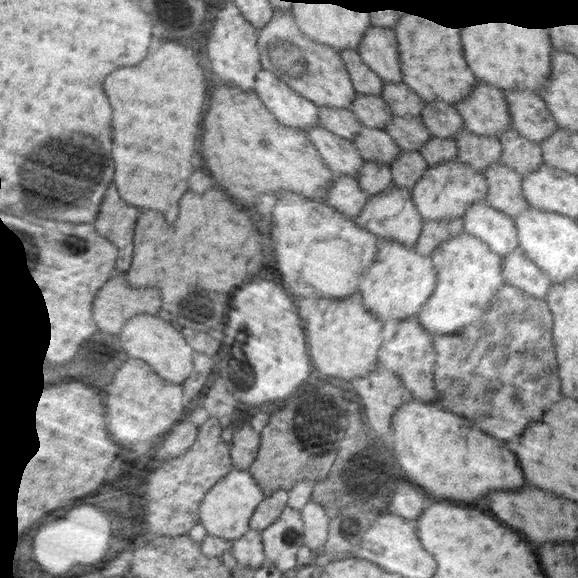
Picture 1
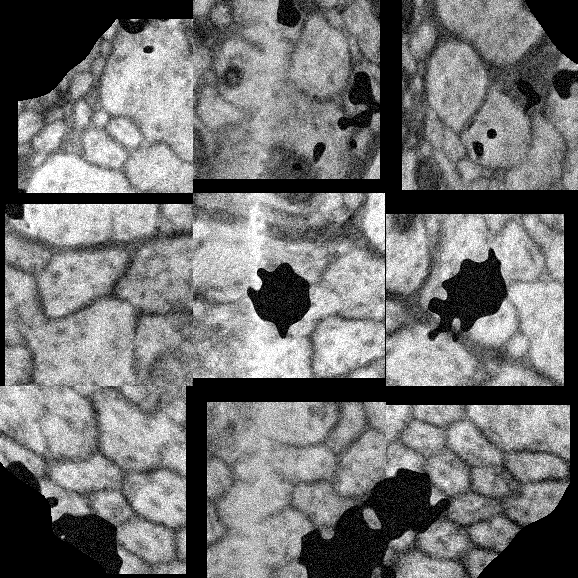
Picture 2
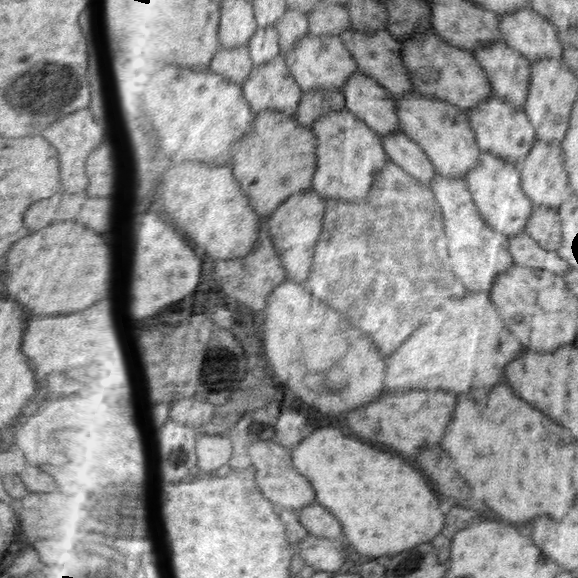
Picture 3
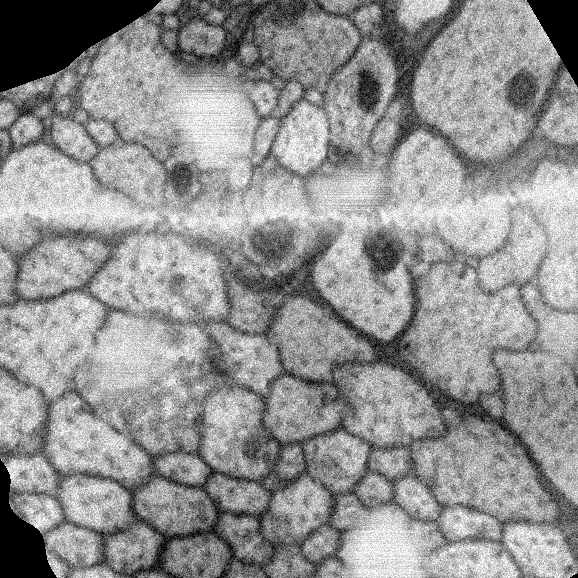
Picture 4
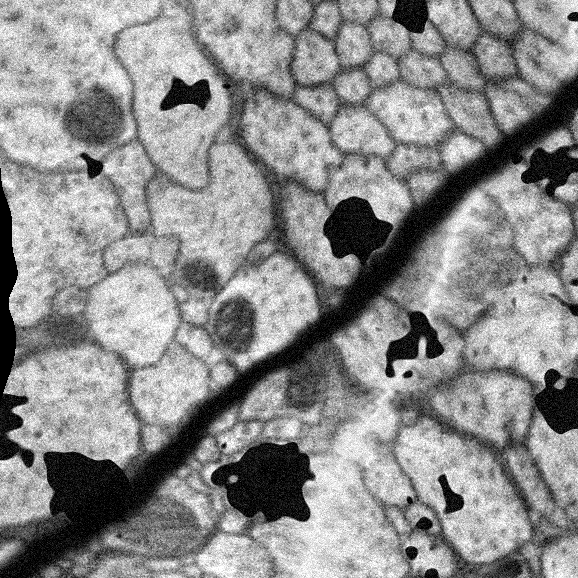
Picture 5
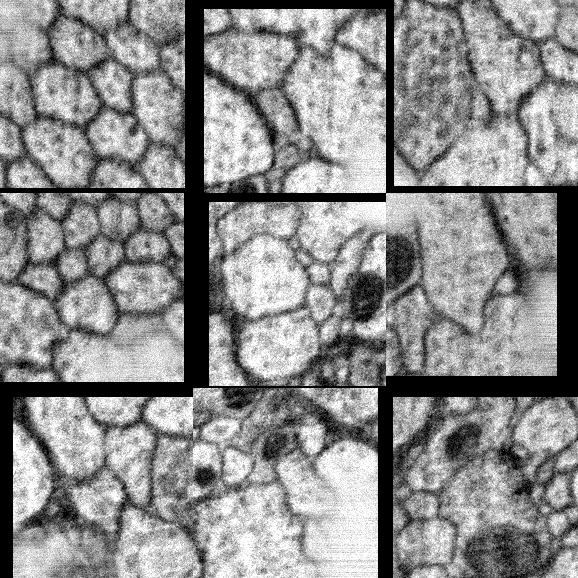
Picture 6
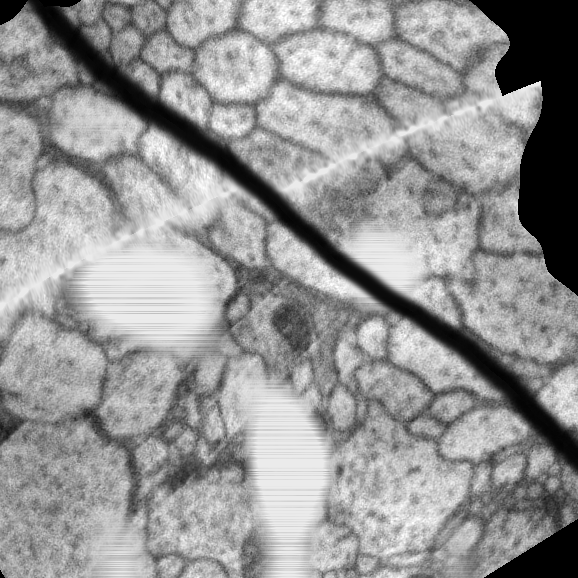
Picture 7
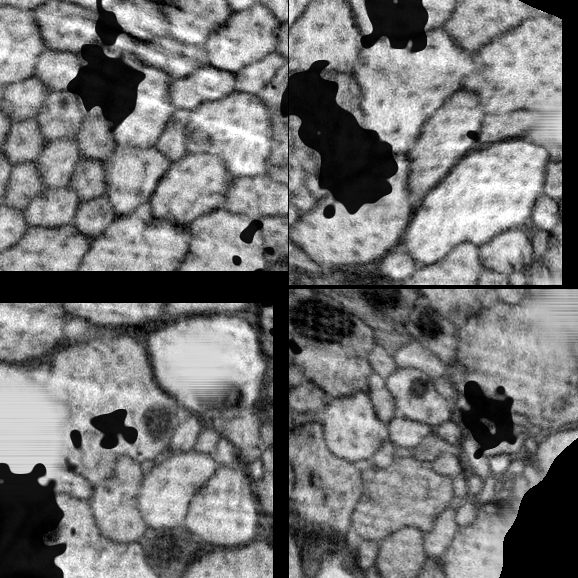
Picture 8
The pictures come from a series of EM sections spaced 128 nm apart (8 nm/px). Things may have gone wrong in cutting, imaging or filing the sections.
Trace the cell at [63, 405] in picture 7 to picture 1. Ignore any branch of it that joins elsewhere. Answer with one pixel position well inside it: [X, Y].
[149, 338]

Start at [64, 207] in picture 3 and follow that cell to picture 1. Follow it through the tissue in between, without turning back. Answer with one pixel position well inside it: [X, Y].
[119, 301]

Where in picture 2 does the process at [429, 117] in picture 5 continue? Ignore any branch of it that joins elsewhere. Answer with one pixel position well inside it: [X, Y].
[364, 463]

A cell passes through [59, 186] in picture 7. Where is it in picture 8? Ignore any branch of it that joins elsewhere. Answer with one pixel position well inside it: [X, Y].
[116, 403]

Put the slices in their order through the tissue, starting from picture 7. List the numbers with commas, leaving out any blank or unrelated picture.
7, 5, 3, 6, 2, 4, 8, 1

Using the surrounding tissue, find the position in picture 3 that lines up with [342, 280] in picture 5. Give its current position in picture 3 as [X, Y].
[225, 229]

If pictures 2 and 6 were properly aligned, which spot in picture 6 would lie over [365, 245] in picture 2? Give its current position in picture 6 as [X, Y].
[59, 489]

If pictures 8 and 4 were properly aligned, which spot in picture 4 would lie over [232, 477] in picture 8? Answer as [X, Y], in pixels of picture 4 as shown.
[396, 187]

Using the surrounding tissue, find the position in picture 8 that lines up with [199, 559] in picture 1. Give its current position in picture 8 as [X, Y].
[395, 482]

